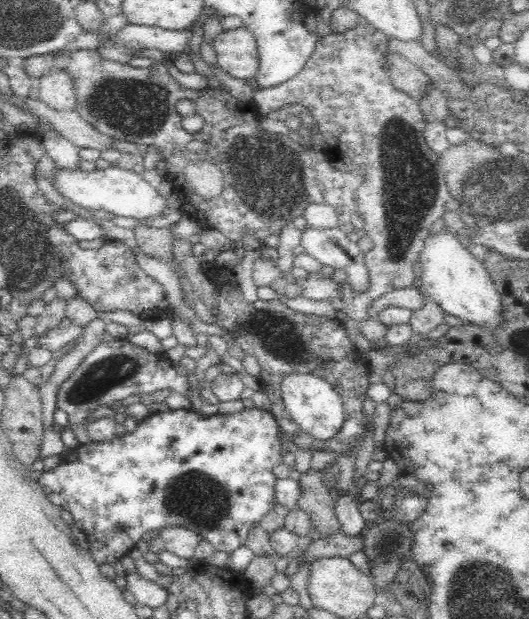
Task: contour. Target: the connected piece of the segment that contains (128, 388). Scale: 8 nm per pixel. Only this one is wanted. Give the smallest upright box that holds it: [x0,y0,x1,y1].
[57,340,219,445]

